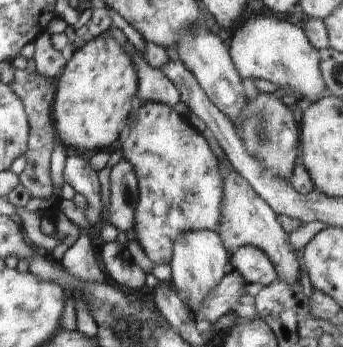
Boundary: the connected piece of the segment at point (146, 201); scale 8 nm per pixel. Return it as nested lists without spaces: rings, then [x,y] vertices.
[[[143,102],[139,104],[139,107],[135,110],[133,117],[129,118],[129,131],[126,138],[122,139],[123,146],[123,158],[128,160],[134,167],[135,175],[137,178],[139,193],[137,201],[134,207],[134,234],[135,240],[139,242],[144,254],[150,258],[152,264],[168,264],[170,262],[173,253],[173,238],[178,233],[184,234],[187,230],[198,229],[210,229],[211,231],[218,232],[219,218],[221,217],[221,202],[222,202],[222,179],[219,170],[219,160],[212,152],[210,145],[204,139],[202,133],[183,116],[174,111],[171,106],[155,103],[155,102]]]

